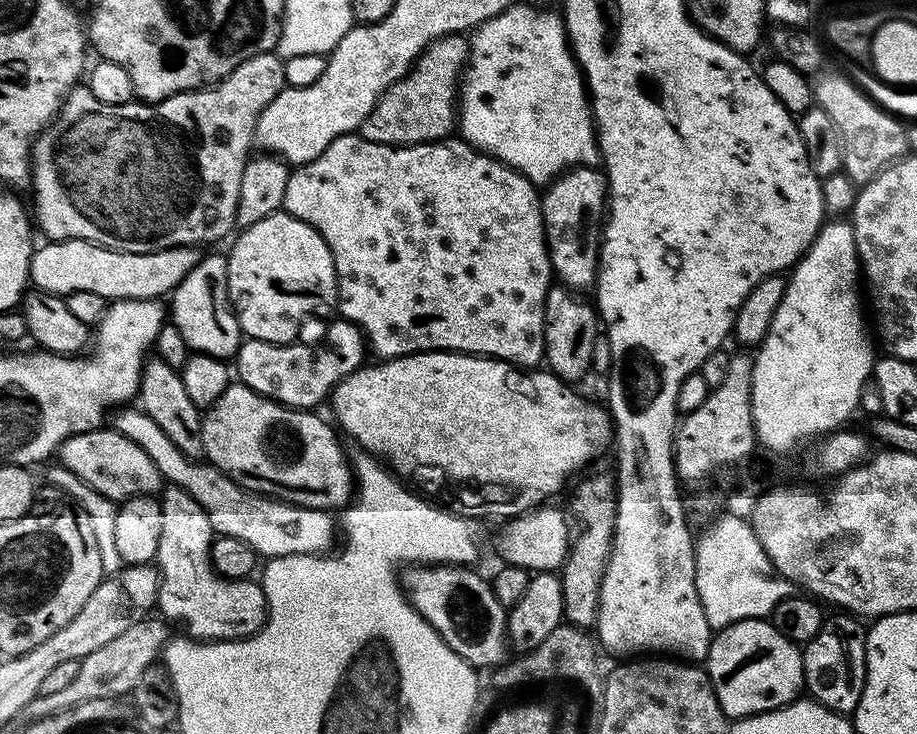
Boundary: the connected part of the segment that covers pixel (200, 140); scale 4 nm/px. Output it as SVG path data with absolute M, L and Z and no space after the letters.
M275 51L263 52L257 56L251 56L246 62L242 62L227 78L221 80L218 84L213 84L207 88L202 88L194 92L179 92L177 96L171 96L159 102L129 102L126 104L107 104L106 102L98 102L98 98L92 96L92 91L87 86L77 86L64 97L64 102L60 106L59 112L52 120L48 127L41 130L39 136L32 141L32 150L30 153L30 185L32 184L32 200L36 203L36 216L34 212L34 224L37 229L40 228L45 232L49 241L54 240L85 240L91 244L101 244L103 248L113 248L119 252L133 252L134 254L146 254L147 252L157 252L158 250L166 250L167 248L177 248L183 244L191 244L193 246L205 246L204 244L212 244L215 240L220 240L227 234L236 224L236 207L238 206L238 186L242 186L242 170L244 163L250 159L250 151L254 144L254 133L256 130L256 120L262 114L262 110L266 108L269 102L275 98L286 86L284 76L285 61L277 55Z

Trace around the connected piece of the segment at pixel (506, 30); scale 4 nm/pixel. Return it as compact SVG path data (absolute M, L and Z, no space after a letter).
M513 3L502 14L482 22L471 33L466 57L466 67L462 72L462 79L458 85L458 132L467 144L474 145L478 151L487 156L493 156L515 172L522 173L527 180L537 186L547 186L563 172L577 166L596 166L601 163L600 146L596 143L596 125L592 118L592 105L588 94L588 85L584 82L584 74L580 70L580 63L572 52L572 45L568 42L568 31L564 29L564 18L559 11L551 12L548 8L535 8L532 4Z

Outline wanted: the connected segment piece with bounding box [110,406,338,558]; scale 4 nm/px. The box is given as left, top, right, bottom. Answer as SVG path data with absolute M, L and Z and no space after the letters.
M121 406L115 409L111 420L111 427L115 431L146 450L150 462L158 466L161 477L171 487L186 490L186 494L190 494L190 498L194 498L194 502L202 506L202 510L210 518L210 526L215 535L239 538L246 542L246 546L255 550L260 558L319 556L327 553L331 549L328 547L335 540L337 543L338 522L332 518L331 511L273 500L271 496L262 496L259 492L250 492L238 486L214 465L197 462L193 457L182 454L182 450L178 450L178 446L174 446L174 442L170 442L170 438L166 438L166 434L159 429L158 422L154 422L154 418L147 416L139 407Z

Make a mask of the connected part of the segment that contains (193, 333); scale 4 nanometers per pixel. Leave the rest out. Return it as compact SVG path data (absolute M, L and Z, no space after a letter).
M205 255L200 259L198 266L194 266L194 270L190 270L176 291L171 293L171 300L170 323L193 353L201 352L221 358L235 357L242 343L242 333L228 295L228 262L223 255Z

